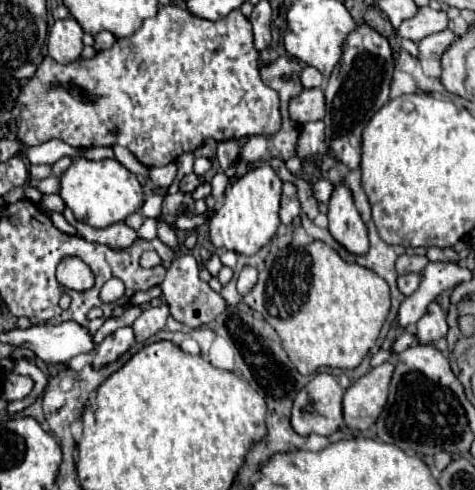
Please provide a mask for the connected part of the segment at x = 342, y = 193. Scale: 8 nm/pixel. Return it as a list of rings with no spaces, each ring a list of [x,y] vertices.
[[[336,186],[328,206],[328,230],[334,236],[334,240],[342,244],[350,254],[364,254],[364,250],[368,250],[368,232],[354,206],[352,192],[344,186]]]

